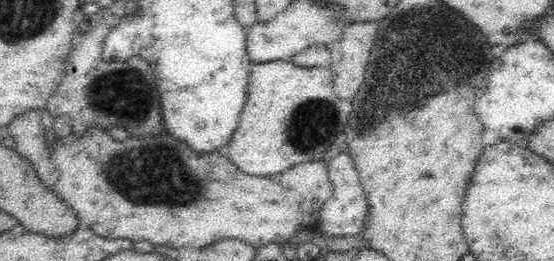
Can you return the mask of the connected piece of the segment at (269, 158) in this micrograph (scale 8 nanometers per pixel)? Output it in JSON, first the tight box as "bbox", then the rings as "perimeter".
{"bbox":[223,60,351,178],"perimeter":[[[282,60],[254,63],[250,70],[245,106],[241,111],[233,138],[227,142],[223,151],[245,174],[261,178],[278,175],[295,164],[321,160],[321,156],[333,144],[333,136],[337,136],[347,126],[349,114],[351,114],[351,104],[335,96],[332,72],[328,67],[298,67],[291,61]]]}

